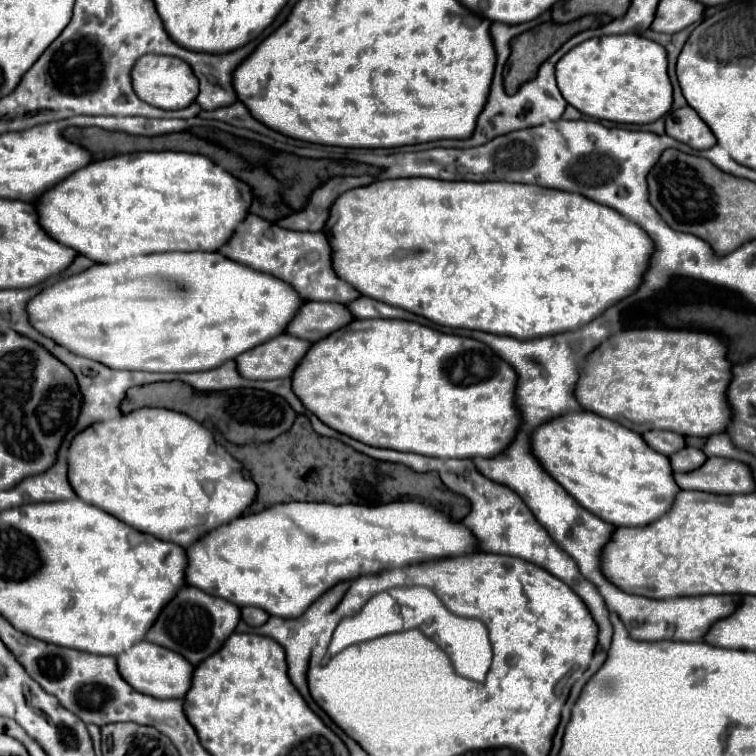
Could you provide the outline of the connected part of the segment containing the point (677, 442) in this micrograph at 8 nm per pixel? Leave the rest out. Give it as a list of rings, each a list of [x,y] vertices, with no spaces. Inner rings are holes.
[[[647,431],[647,433],[643,433],[643,439],[647,441],[649,447],[653,447],[655,451],[659,451],[667,457],[681,451],[687,445],[685,437],[681,437],[679,433],[673,433],[673,431]]]

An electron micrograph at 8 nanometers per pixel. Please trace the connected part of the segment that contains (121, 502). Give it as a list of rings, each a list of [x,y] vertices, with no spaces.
[[[137,409],[137,411],[127,413],[127,415],[119,417],[119,419],[95,423],[89,429],[85,429],[83,433],[79,433],[73,439],[71,447],[69,447],[69,481],[71,481],[73,489],[75,489],[75,493],[79,495],[79,499],[83,499],[85,503],[95,505],[95,507],[111,513],[113,517],[117,517],[123,523],[139,529],[141,533],[149,533],[149,535],[159,537],[163,541],[177,543],[177,545],[181,545],[185,549],[189,549],[195,541],[199,541],[209,531],[213,531],[213,529],[217,529],[221,525],[227,525],[233,519],[241,517],[249,509],[249,505],[255,501],[255,497],[257,497],[257,485],[251,479],[249,471],[245,471],[245,467],[241,465],[241,461],[237,461],[233,455],[229,455],[225,451],[225,447],[221,447],[219,443],[215,443],[211,431],[205,429],[201,423],[197,423],[195,419],[191,419],[185,413],[177,413],[177,411],[171,411],[171,409]]]

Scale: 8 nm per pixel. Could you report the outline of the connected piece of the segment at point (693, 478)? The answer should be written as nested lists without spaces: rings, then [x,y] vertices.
[[[707,459],[703,467],[691,473],[675,473],[675,481],[681,489],[695,489],[721,495],[755,491],[751,467],[747,467],[745,463],[735,463],[735,459]]]

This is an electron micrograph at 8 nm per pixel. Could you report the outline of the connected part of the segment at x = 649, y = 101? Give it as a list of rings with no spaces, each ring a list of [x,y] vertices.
[[[607,35],[579,43],[559,59],[557,85],[565,101],[583,115],[613,123],[653,123],[673,105],[667,53],[659,43],[639,35]]]

